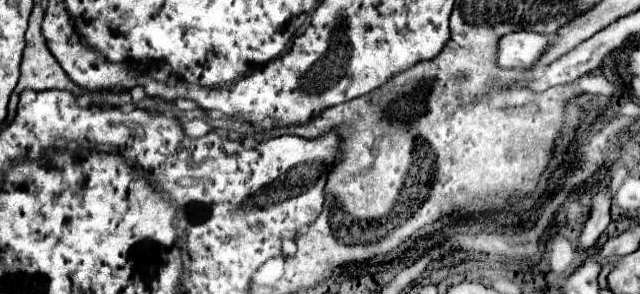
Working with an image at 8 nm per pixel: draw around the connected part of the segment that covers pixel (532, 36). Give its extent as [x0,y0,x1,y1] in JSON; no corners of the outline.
[497,31,551,69]

